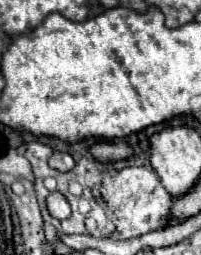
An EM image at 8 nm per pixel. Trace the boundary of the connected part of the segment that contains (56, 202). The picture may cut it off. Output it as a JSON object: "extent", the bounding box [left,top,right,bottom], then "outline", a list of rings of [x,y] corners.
{"extent":[48,191,70,219],"outline":[[[54,191],[54,193],[50,193],[50,197],[48,197],[48,211],[50,211],[50,215],[52,217],[56,217],[56,219],[66,219],[66,217],[70,217],[70,205],[68,205],[68,201],[66,201],[66,197],[62,195],[62,193],[58,193],[58,191]]]}

